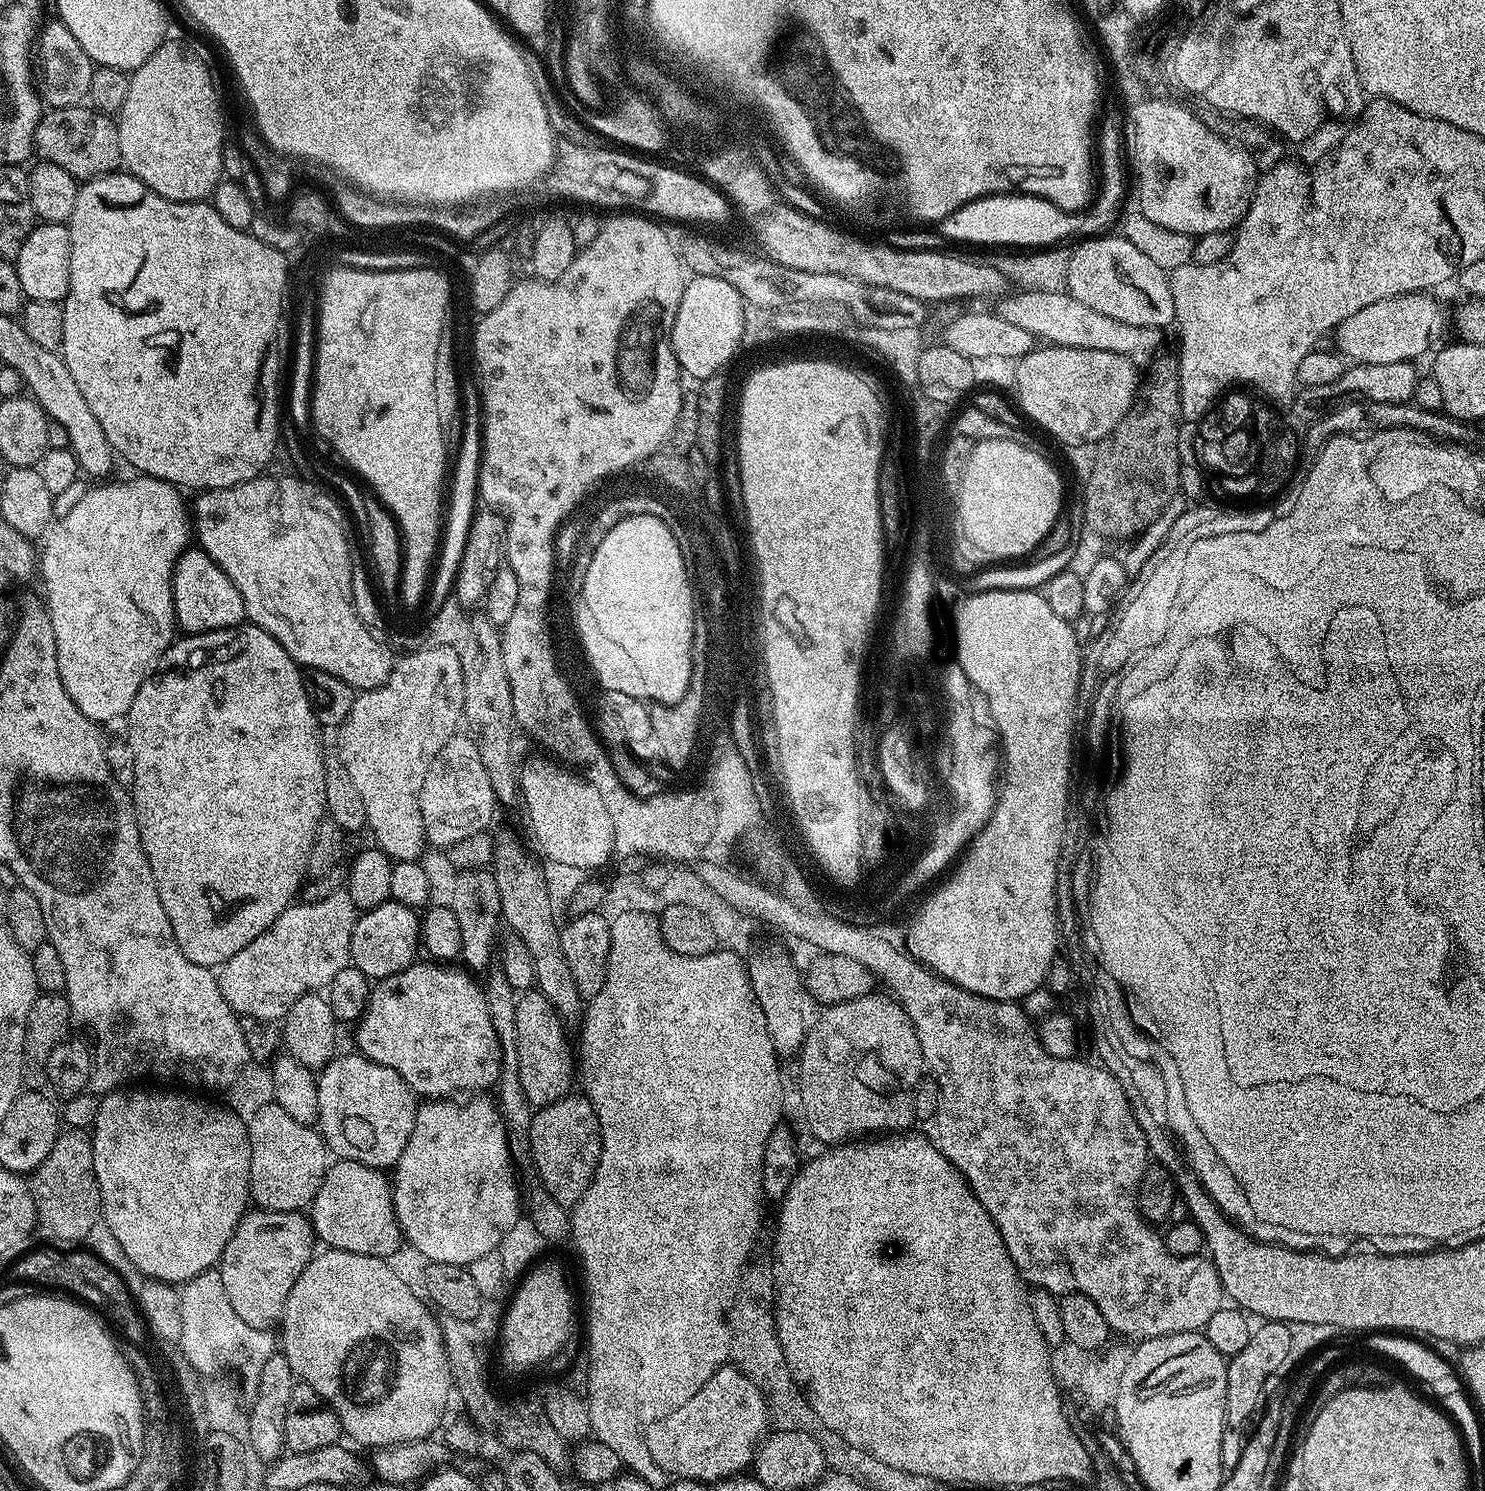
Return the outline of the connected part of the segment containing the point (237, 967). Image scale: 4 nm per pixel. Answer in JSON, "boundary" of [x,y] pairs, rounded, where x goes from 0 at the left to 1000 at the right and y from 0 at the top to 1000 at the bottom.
{"boundary":[[[234,597],[222,600],[217,605],[195,608],[168,634],[160,637],[147,650],[149,669],[162,682],[191,685],[202,668],[220,663],[225,653],[236,647],[236,629],[240,614]]]}

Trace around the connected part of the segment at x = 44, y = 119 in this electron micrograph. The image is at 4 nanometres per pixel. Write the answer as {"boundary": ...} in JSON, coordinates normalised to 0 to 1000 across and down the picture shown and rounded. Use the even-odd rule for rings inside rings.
{"boundary":[[[61,71],[50,72],[36,72],[28,77],[23,87],[22,96],[24,104],[28,108],[42,111],[52,122],[62,121],[65,118],[71,118],[72,115],[79,115],[81,112],[81,87],[75,77],[65,75]],[[74,102],[74,110],[71,109]]]}

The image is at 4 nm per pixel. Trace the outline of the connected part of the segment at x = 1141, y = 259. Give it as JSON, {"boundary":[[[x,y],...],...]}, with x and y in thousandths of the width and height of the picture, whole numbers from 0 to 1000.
{"boundary":[[[740,157],[735,160],[730,160],[727,162],[725,166],[721,167],[722,172],[719,176],[719,186],[718,188],[718,195],[723,200],[726,200],[726,203],[729,203],[730,205],[735,206],[736,208],[739,208],[739,211],[745,211],[747,213],[753,213],[753,216],[758,216],[758,219],[772,219],[772,220],[786,221],[786,217],[789,218],[791,215],[791,211],[791,200],[788,197],[788,189],[787,188],[787,183],[783,182],[778,176],[774,176],[774,173],[772,173],[772,170],[769,170],[769,168],[766,168],[763,164],[758,160],[756,157]]]}

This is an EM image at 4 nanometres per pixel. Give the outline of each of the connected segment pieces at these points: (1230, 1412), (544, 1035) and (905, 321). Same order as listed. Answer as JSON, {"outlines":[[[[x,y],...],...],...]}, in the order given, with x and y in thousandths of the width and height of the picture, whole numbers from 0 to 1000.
{"outlines":[[[[861,885],[849,887],[848,889],[844,890],[843,897],[842,900],[839,900],[838,904],[835,907],[829,909],[826,913],[826,946],[824,946],[826,957],[825,957],[823,962],[823,970],[822,970],[822,985],[828,986],[831,983],[834,983],[834,978],[836,978],[838,966],[832,958],[836,957],[840,952],[842,953],[846,949],[847,945],[853,936],[851,930],[853,930],[854,925],[865,914],[868,914],[870,908],[870,899],[871,898],[871,894],[870,893],[871,891],[868,889],[863,888]]],[[[356,664],[347,671],[347,687],[349,688],[349,720],[352,723],[352,731],[354,731],[354,736],[359,744],[367,743],[386,732],[387,703],[386,701],[385,703],[382,701],[382,695],[380,693],[380,685],[377,683],[366,666],[363,664]]],[[[471,158],[466,164],[463,172],[462,169],[462,177],[468,184],[477,185],[478,186],[486,186],[486,189],[492,189],[497,197],[504,201],[507,207],[531,207],[533,203],[545,203],[549,201],[557,201],[561,203],[566,207],[574,206],[578,210],[578,213],[585,217],[595,218],[599,220],[602,224],[609,224],[611,220],[620,220],[624,213],[625,209],[623,202],[618,200],[613,200],[613,197],[605,197],[605,195],[599,195],[597,192],[583,191],[580,188],[576,188],[574,185],[567,185],[566,184],[546,183],[539,180],[533,180],[531,178],[523,177],[521,175],[515,173],[514,171],[508,170],[506,172],[504,169],[500,169],[498,166],[490,166],[484,162],[477,162],[475,159]]]]}

